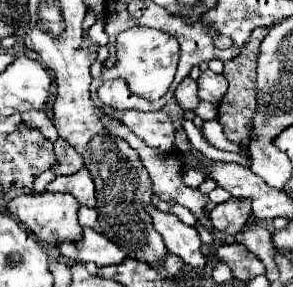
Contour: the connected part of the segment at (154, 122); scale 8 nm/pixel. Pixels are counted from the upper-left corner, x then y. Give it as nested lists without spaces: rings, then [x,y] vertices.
[[[98,98],[98,108],[102,108],[106,114],[118,118],[124,122],[138,138],[142,138],[148,146],[158,148],[162,152],[170,152],[174,148],[174,126],[170,116],[164,110],[158,112],[138,112],[138,110],[106,110],[108,106],[102,104]]]

